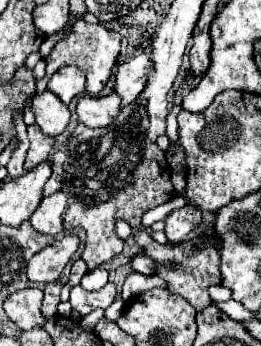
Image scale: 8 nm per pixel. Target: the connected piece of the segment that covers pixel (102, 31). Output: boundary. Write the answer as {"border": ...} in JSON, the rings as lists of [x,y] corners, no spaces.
{"border":[[[78,20],[74,24],[74,32],[70,38],[56,42],[56,46],[52,48],[50,56],[48,56],[48,64],[46,64],[46,74],[48,78],[52,78],[52,74],[62,68],[62,66],[78,66],[80,70],[84,70],[86,74],[86,90],[90,96],[98,96],[104,86],[108,84],[110,76],[112,76],[112,68],[116,66],[116,60],[120,56],[120,40],[122,36],[114,30],[106,30],[102,24],[88,24],[86,20]]]}

